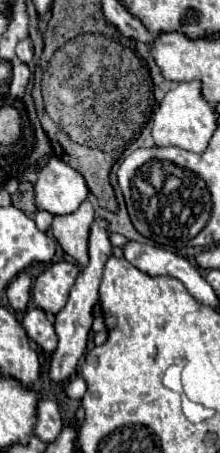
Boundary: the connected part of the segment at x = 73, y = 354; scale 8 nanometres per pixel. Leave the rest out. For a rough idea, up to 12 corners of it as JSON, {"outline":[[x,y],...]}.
{"outline":[[103,219],[89,237],[81,269],[67,305],[55,315],[53,385],[75,375],[87,347],[91,309],[111,257]]}

